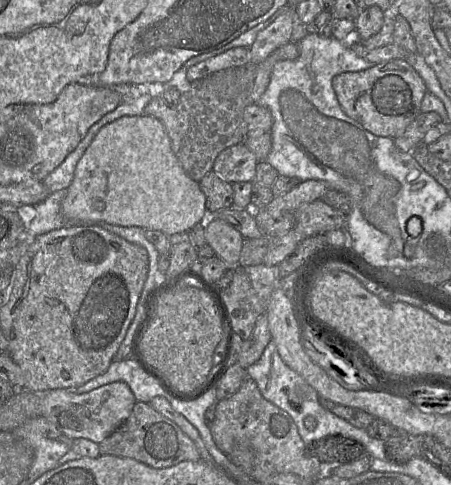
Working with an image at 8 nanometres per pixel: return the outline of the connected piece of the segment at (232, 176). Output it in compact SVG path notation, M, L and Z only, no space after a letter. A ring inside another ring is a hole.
M244 144L223 150L215 159L212 171L230 183L253 182L258 159Z

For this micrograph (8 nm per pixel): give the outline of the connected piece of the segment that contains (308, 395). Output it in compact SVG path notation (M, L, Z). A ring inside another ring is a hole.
M271 340L263 351L261 358L246 369L248 377L252 378L262 394L262 396L286 411L297 426L298 433L307 446L312 441L331 435L341 435L362 443L368 454L380 460L388 460L385 451L385 442L371 437L365 429L360 429L350 424L348 421L336 416L320 404L320 397L317 391L297 372L288 367L281 359L275 343ZM306 416L313 416L316 420L316 427L308 430L304 425Z

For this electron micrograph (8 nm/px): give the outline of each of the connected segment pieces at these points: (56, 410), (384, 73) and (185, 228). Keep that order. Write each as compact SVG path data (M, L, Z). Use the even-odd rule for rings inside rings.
M121 381L83 394L68 389L53 389L44 393L40 416L53 423L63 435L72 439L86 438L99 444L127 420L135 402L132 391Z
M393 59L357 71L343 72L333 77L332 87L337 100L351 119L375 136L395 138L421 113L420 105L427 93L421 76L405 59Z
M145 114L121 117L100 129L76 165L61 211L71 223L106 222L161 231L168 237L188 232L196 224L205 222L208 213L206 197L199 182L183 170L172 151L171 140L163 124Z

